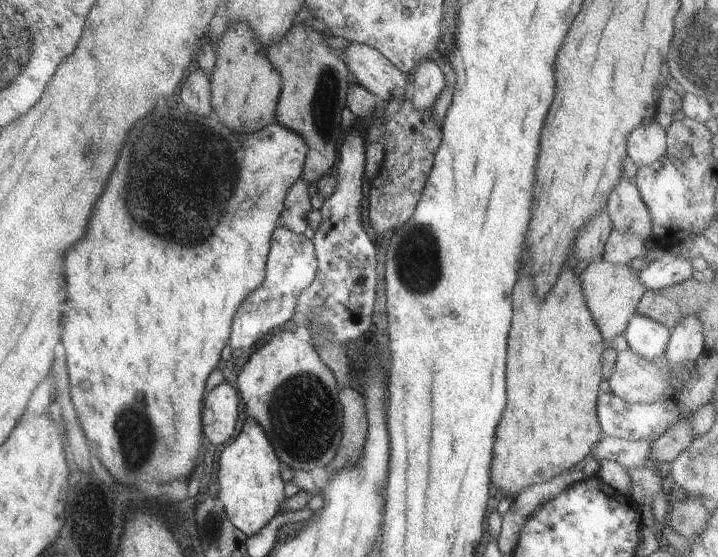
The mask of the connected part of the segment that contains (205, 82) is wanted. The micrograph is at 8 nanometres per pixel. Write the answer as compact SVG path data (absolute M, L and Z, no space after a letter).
M193 70L185 76L179 98L183 106L200 117L207 117L212 114L210 107L210 79L201 70Z

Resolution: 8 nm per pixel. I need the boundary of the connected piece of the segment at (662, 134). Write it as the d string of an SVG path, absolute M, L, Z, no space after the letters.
M654 120L637 125L627 136L627 156L634 164L648 165L666 149L666 129Z

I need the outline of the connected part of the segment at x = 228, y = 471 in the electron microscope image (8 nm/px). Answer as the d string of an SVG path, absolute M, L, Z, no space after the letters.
M246 418L237 437L221 450L217 471L220 489L217 496L223 503L223 510L229 522L246 537L257 532L277 513L279 504L285 498L283 484L279 477L281 462L275 456L260 424Z

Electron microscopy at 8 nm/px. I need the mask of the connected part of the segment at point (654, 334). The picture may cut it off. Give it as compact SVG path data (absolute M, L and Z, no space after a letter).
M632 313L622 332L628 347L639 356L653 360L666 350L670 330L648 316Z

